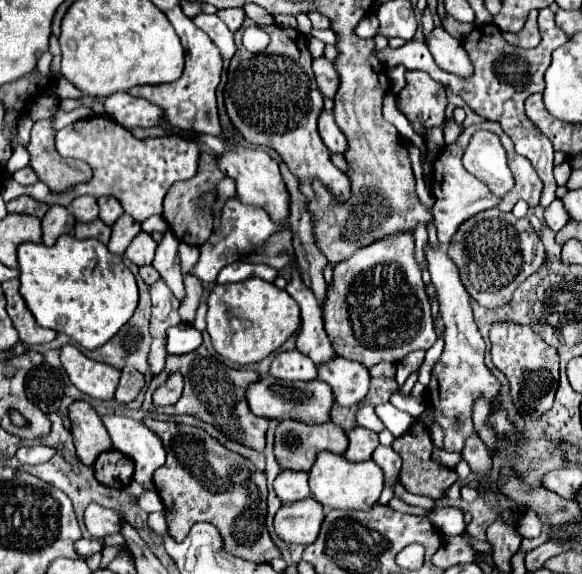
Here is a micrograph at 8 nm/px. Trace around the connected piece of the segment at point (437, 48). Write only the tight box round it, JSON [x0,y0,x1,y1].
[425,28,471,76]

